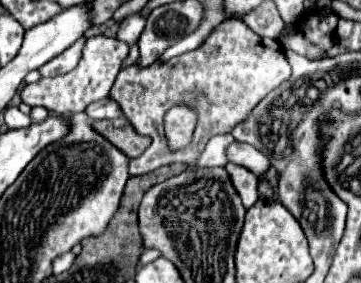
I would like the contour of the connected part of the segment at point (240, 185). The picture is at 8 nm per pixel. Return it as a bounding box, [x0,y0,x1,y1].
[226,163,272,209]

